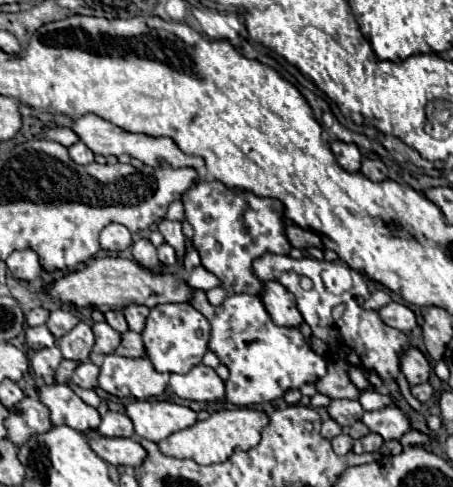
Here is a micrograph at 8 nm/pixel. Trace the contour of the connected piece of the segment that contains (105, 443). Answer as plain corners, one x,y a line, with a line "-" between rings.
91,429
85,433
85,439
89,447
107,463
111,465
141,465
143,457
147,455
145,449
135,439
123,439
123,437
103,437
97,429

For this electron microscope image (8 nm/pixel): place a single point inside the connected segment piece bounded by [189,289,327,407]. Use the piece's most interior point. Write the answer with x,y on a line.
265,360

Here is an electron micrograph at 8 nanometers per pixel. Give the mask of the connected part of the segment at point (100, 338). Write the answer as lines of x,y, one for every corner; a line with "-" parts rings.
95,323
93,325
93,333
95,333
95,347
93,353
115,353
115,349
121,343
121,335
109,327
109,323

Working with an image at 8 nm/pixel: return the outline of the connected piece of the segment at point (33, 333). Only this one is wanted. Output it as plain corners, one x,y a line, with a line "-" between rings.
41,325
41,327
29,327
25,331
25,337
27,337
27,345
31,349
35,349
35,351
55,345
55,337
51,335
51,331
45,325

